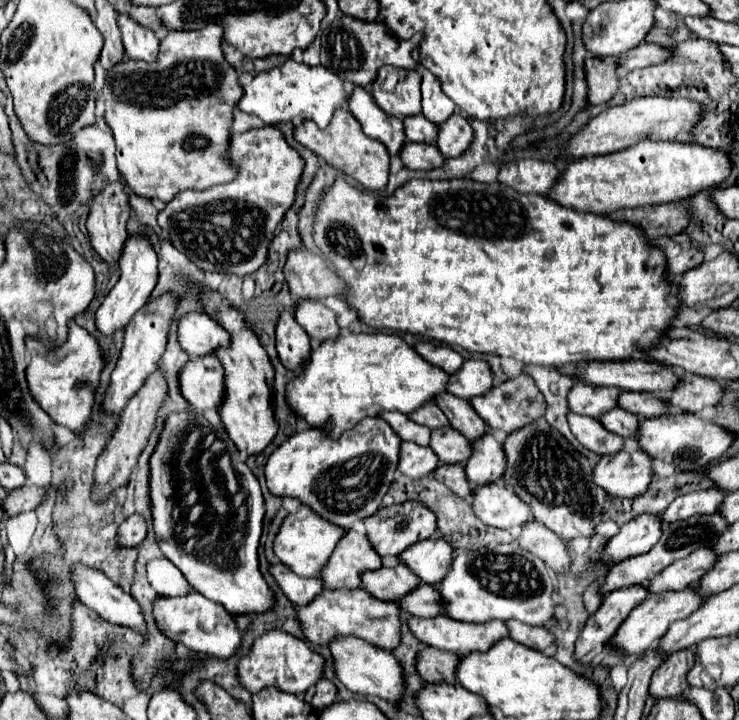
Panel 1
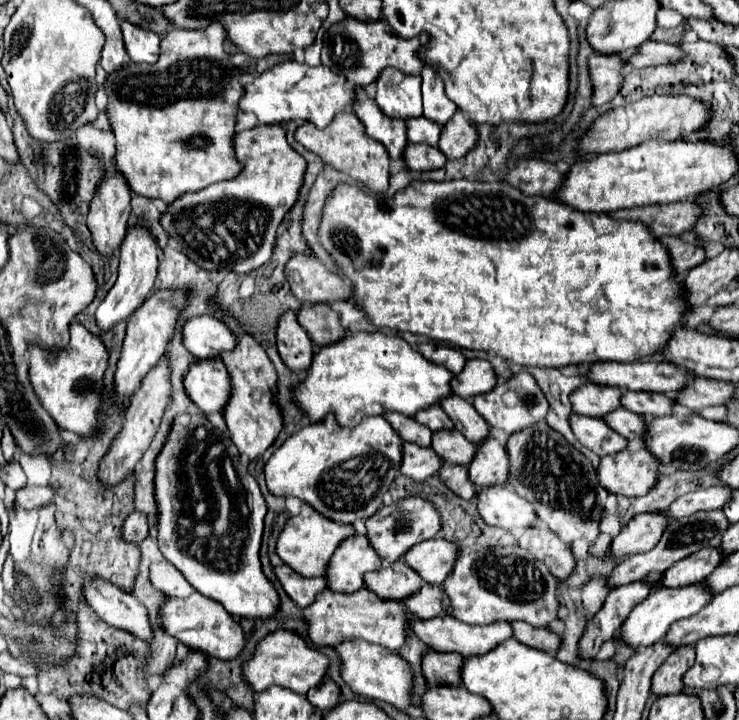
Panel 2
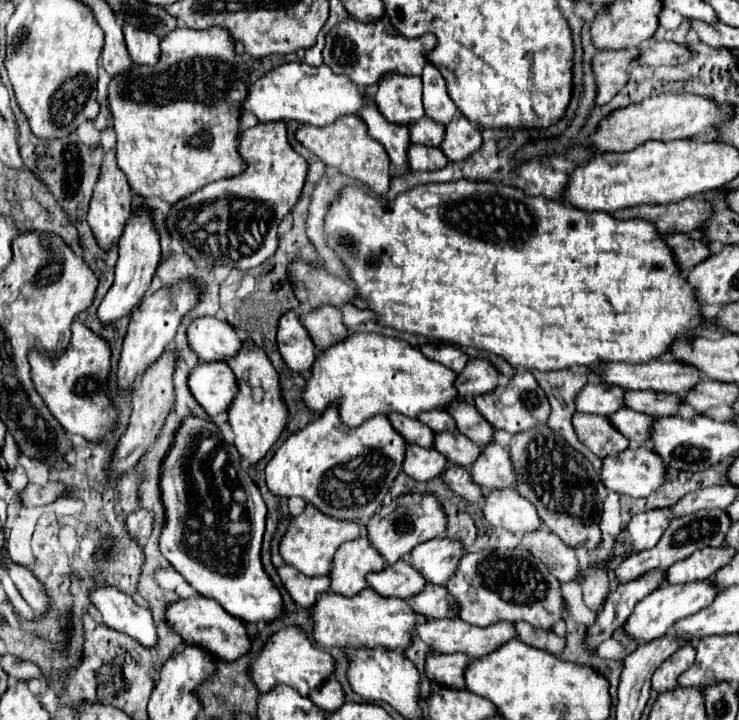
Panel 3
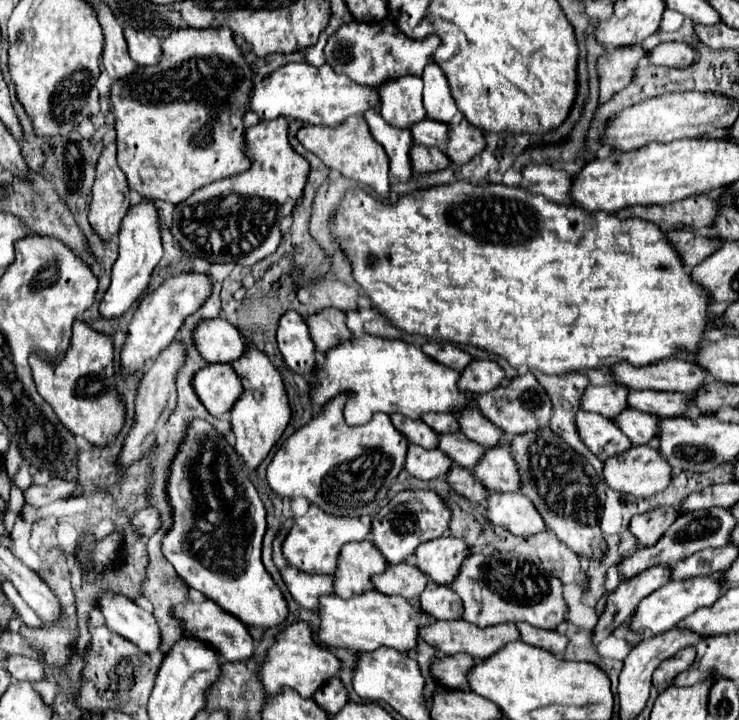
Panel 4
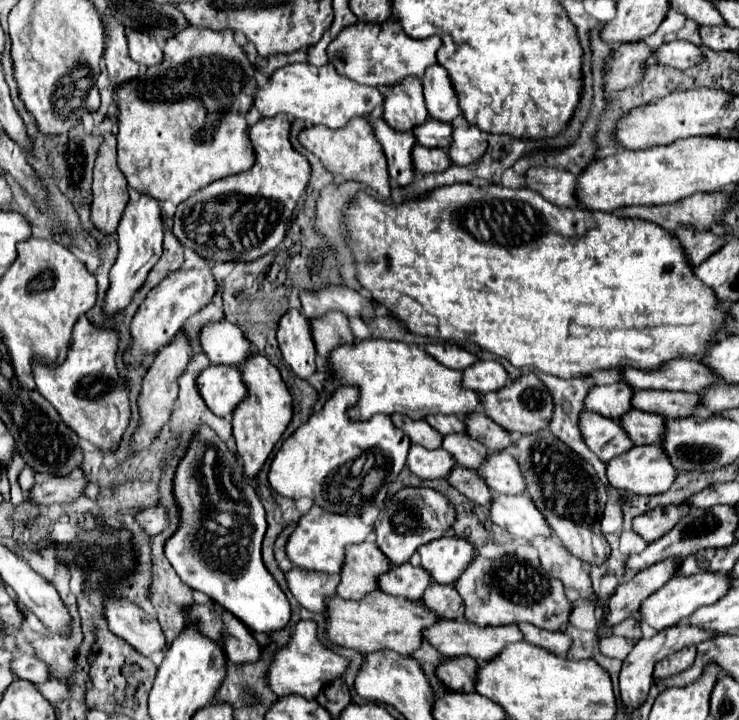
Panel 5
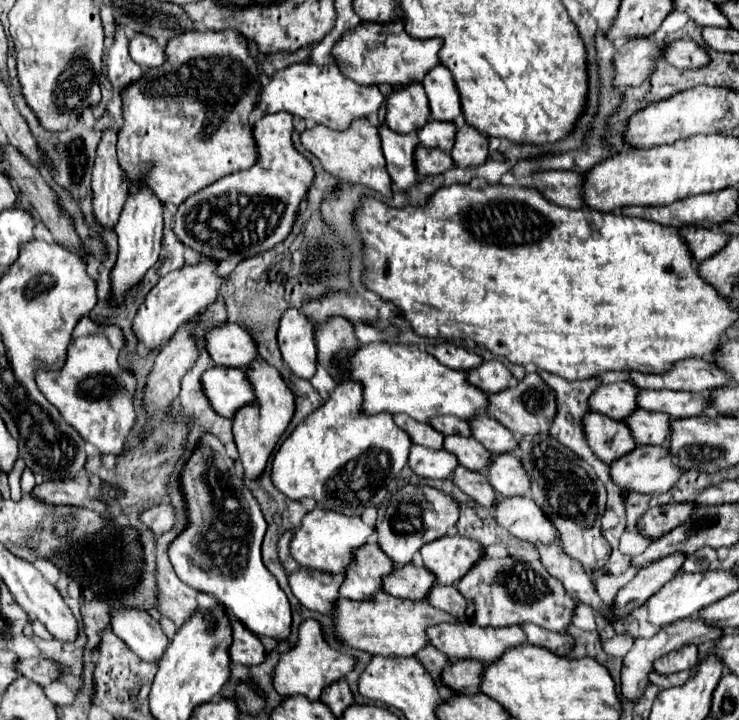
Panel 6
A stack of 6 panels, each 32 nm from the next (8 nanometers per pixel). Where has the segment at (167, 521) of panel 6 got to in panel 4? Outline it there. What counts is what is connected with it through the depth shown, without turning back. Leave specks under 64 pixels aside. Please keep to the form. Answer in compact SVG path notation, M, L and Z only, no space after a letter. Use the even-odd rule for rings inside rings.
M144 508L132 516L132 524L138 528L138 532L146 538L150 538L154 532L162 528L162 518L156 508Z

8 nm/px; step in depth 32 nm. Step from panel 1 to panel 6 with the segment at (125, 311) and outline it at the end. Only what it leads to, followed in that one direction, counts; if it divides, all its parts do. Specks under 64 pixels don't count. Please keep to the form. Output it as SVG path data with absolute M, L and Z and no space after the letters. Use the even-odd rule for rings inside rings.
M132 184L132 190L128 194L128 200L122 208L120 220L116 224L116 234L118 234L118 260L112 270L112 304L120 304L124 300L126 290L130 290L134 284L140 282L140 278L146 274L146 270L158 260L160 256L160 242L162 242L162 218L164 206L156 196L152 196L152 190L146 184Z

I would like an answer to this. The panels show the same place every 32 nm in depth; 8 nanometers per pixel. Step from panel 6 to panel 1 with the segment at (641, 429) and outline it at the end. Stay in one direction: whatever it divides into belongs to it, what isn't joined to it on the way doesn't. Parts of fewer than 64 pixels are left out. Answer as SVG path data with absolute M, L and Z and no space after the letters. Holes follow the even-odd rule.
M614 408L606 414L600 416L600 422L614 434L622 436L622 438L636 438L636 428L640 428L640 420L630 414L624 412L622 408Z

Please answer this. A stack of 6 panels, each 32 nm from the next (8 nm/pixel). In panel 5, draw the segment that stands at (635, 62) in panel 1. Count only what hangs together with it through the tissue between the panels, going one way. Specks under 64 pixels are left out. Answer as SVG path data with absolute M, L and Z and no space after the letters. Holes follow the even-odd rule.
M676 40L676 42L662 44L656 50L654 58L656 58L656 62L684 70L684 68L692 68L692 64L700 64L700 60L704 56L700 56L700 48L696 44L686 42L686 40Z

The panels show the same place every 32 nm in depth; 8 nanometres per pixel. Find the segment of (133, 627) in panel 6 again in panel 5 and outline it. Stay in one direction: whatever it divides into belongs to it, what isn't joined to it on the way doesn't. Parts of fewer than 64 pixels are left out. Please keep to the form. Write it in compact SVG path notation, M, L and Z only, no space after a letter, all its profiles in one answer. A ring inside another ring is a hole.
M116 600L106 604L108 628L126 640L140 656L150 658L152 654L164 652L166 636L156 618L146 614L140 606L134 606L126 600Z

